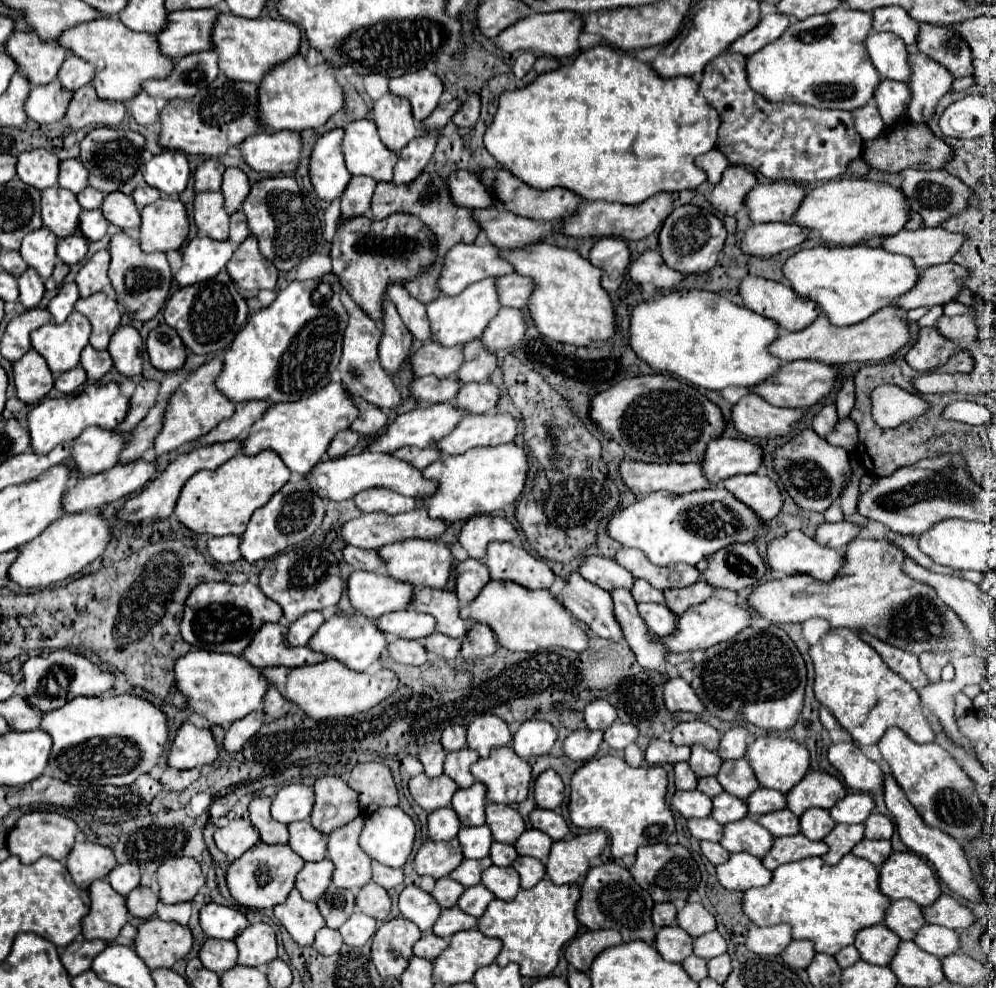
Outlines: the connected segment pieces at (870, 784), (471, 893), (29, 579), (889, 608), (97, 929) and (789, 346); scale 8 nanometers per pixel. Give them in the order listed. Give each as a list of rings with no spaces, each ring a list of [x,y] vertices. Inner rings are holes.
[[[853,741],[831,743],[827,749],[829,763],[843,775],[845,783],[853,789],[875,791],[883,787],[883,769],[879,763],[863,755]]]
[[[475,885],[475,887],[465,889],[465,893],[459,897],[457,905],[463,907],[463,911],[473,917],[481,917],[493,899],[495,899],[495,895],[485,885]]]
[[[77,513],[63,515],[55,523],[47,525],[43,535],[31,539],[31,543],[19,549],[15,563],[11,563],[7,577],[17,589],[39,589],[63,581],[103,555],[109,543],[109,523],[101,513]]]
[[[855,539],[849,543],[849,547],[843,553],[843,567],[839,569],[839,575],[830,582],[821,582],[817,579],[811,579],[809,575],[791,575],[791,577],[781,577],[767,581],[763,585],[757,585],[751,595],[747,597],[749,607],[765,621],[769,623],[803,623],[811,617],[823,617],[829,621],[831,629],[837,627],[847,627],[851,631],[865,631],[893,647],[899,647],[907,653],[921,655],[925,651],[929,653],[943,653],[951,651],[957,655],[975,655],[977,647],[971,643],[971,637],[967,635],[967,627],[963,627],[963,621],[947,607],[935,593],[933,587],[923,585],[911,577],[907,577],[901,571],[901,561],[905,559],[905,553],[887,543],[887,541],[873,541],[873,539]]]
[[[99,879],[89,887],[91,911],[83,919],[83,937],[85,939],[117,939],[121,927],[127,923],[125,897],[115,893],[113,887]]]
[[[889,305],[871,319],[865,319],[863,323],[851,325],[851,327],[835,327],[825,319],[821,313],[807,329],[791,333],[791,331],[781,331],[779,337],[771,343],[771,355],[779,357],[781,361],[797,361],[797,359],[809,359],[809,361],[821,361],[829,365],[843,365],[851,361],[883,361],[891,357],[895,351],[899,351],[905,343],[909,341],[909,329],[907,329],[907,319],[903,317],[901,309],[895,305]]]

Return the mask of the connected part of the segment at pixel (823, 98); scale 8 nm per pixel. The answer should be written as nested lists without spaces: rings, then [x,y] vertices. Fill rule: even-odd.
[[[843,7],[795,21],[777,41],[747,57],[747,81],[771,103],[797,101],[819,109],[843,111],[863,107],[873,99],[873,91],[881,81],[863,45],[869,31],[869,13]]]

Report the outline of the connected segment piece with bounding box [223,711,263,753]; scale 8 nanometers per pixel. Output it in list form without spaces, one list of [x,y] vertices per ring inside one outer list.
[[[253,711],[247,717],[231,723],[223,737],[223,749],[227,753],[237,753],[247,739],[251,739],[263,723],[263,711]]]

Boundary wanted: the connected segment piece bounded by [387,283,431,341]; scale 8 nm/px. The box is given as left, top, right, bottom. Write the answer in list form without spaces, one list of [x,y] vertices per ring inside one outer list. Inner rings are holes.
[[[389,283],[387,287],[387,297],[395,303],[405,327],[411,331],[411,335],[419,341],[429,341],[431,339],[431,329],[429,321],[425,315],[425,305],[411,295],[407,295],[405,287],[401,283]]]

